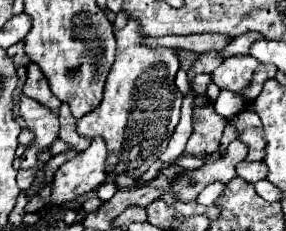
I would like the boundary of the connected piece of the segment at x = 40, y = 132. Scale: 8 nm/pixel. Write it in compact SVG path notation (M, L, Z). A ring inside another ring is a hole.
M22 94L20 96L20 116L26 120L26 126L34 132L36 140L32 142L32 146L24 152L22 160L22 168L34 168L38 164L36 154L40 150L48 150L50 144L58 138L58 114L46 106L42 106L40 102L36 102L34 98Z

